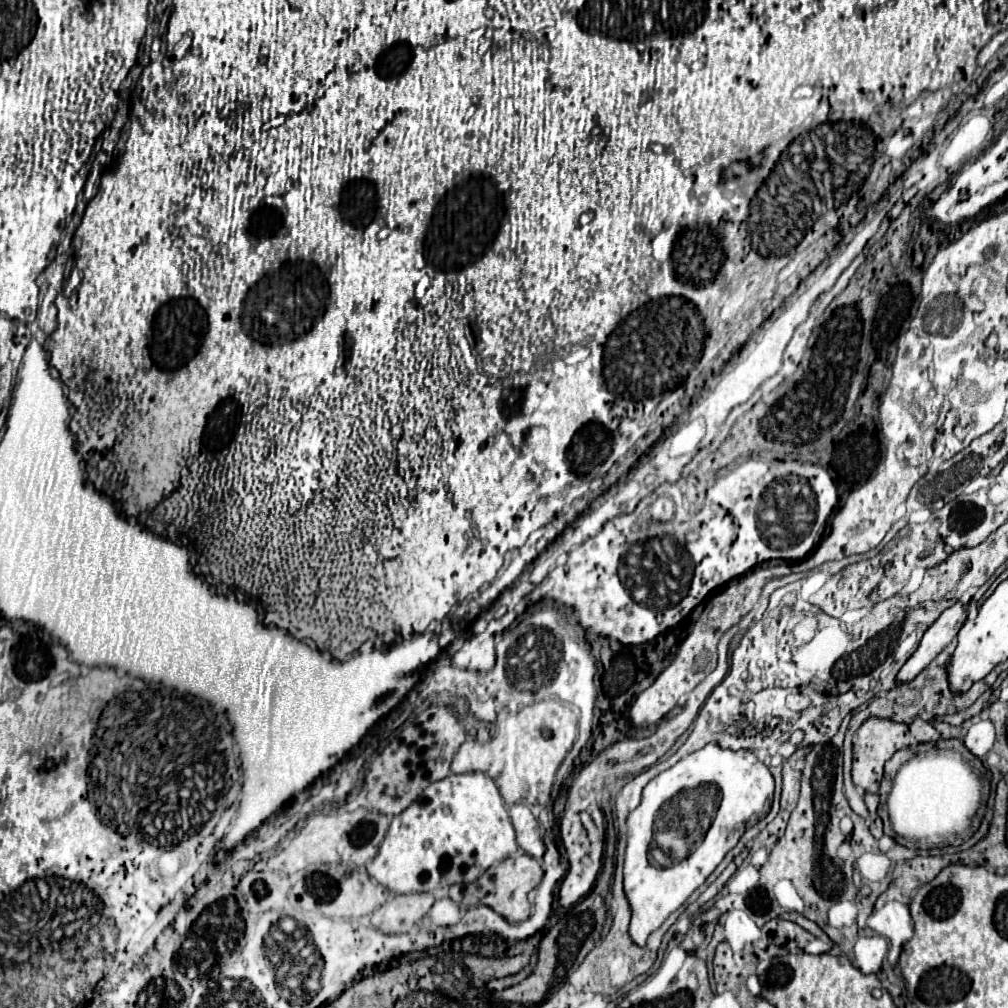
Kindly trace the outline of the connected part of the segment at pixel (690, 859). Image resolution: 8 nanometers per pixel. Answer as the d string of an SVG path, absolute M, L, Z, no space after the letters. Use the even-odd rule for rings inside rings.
M711 742L711 744L703 746L701 750L697 750L697 752L689 754L689 756L685 756L685 758L679 760L675 766L671 766L671 768L667 768L665 772L661 772L659 776L655 776L655 778L643 788L641 804L639 804L639 806L629 814L629 818L627 818L627 850L625 850L625 894L627 894L629 906L631 906L629 936L631 936L631 940L633 940L637 946L645 946L647 936L649 936L655 928L659 928L659 926L663 924L663 920L665 920L671 912L675 912L675 910L707 880L707 876L717 868L717 864L725 858L725 854L727 854L731 848L735 848L735 844L739 842L741 834L743 834L747 828L755 826L761 818L767 816L767 812L771 810L771 802L773 802L773 788L775 788L775 784L773 784L773 776L771 776L769 768L767 768L753 752L749 752L749 750L737 750L737 752L733 752L733 750L723 750L723 748L717 746L715 742ZM667 830L677 832L677 846L661 846L659 842L657 842L657 844L653 842L655 836L669 836L669 834L665 834Z

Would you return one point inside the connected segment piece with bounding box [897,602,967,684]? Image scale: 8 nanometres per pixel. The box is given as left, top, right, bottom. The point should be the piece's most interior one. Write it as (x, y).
(944, 629)

